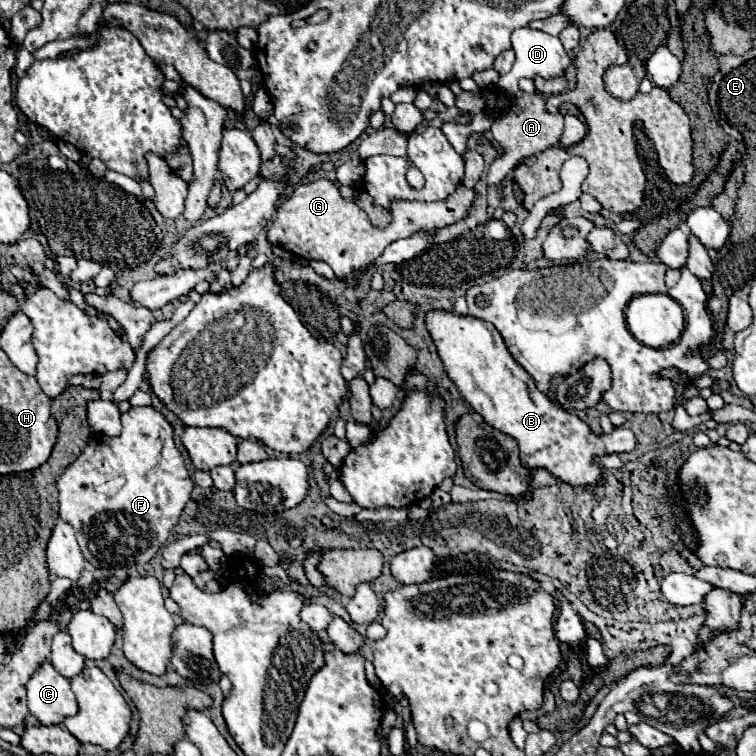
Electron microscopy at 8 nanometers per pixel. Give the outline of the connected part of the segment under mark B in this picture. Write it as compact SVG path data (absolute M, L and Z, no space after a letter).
M430 312L426 324L444 368L464 400L496 430L518 440L520 460L524 460L528 468L548 468L562 482L588 486L596 484L602 474L602 468L594 462L596 454L634 450L636 436L632 430L620 426L614 428L612 434L596 436L576 414L568 414L552 404L552 400L534 386L534 380L518 368L500 332L490 322L454 312Z

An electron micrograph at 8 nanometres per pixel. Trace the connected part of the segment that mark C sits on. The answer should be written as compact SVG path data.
M42 664L42 668L28 682L28 708L30 714L44 726L62 724L64 718L78 712L70 680L60 676L52 664Z

